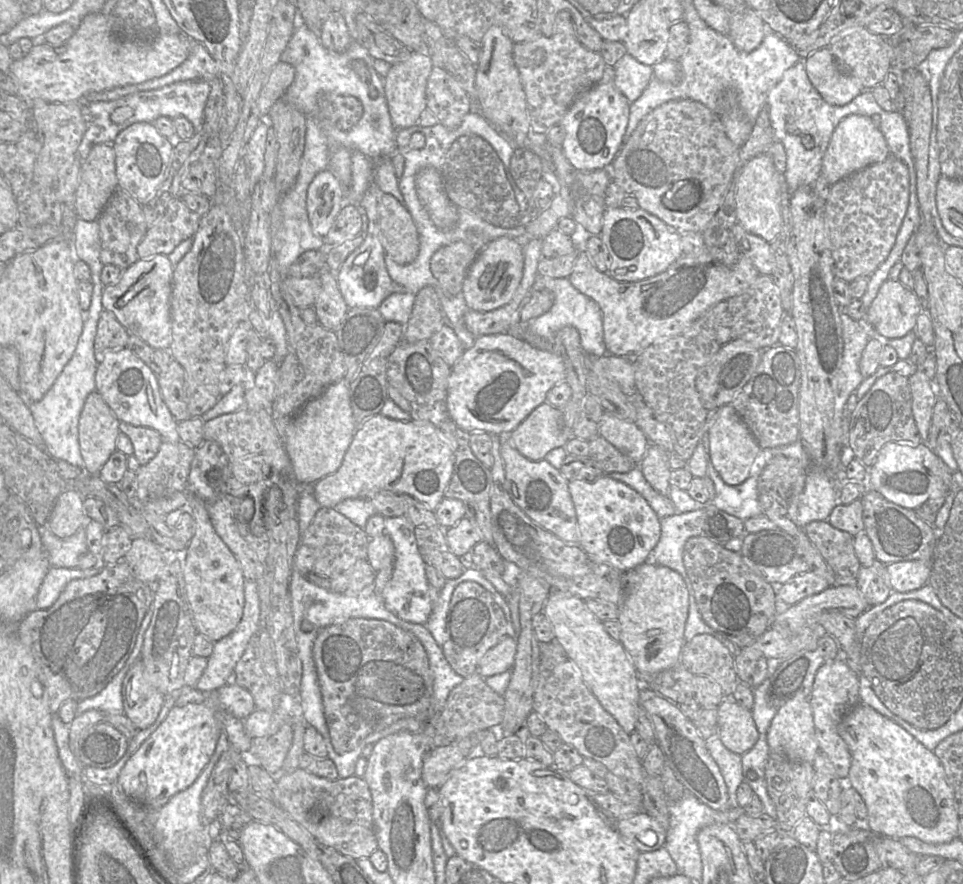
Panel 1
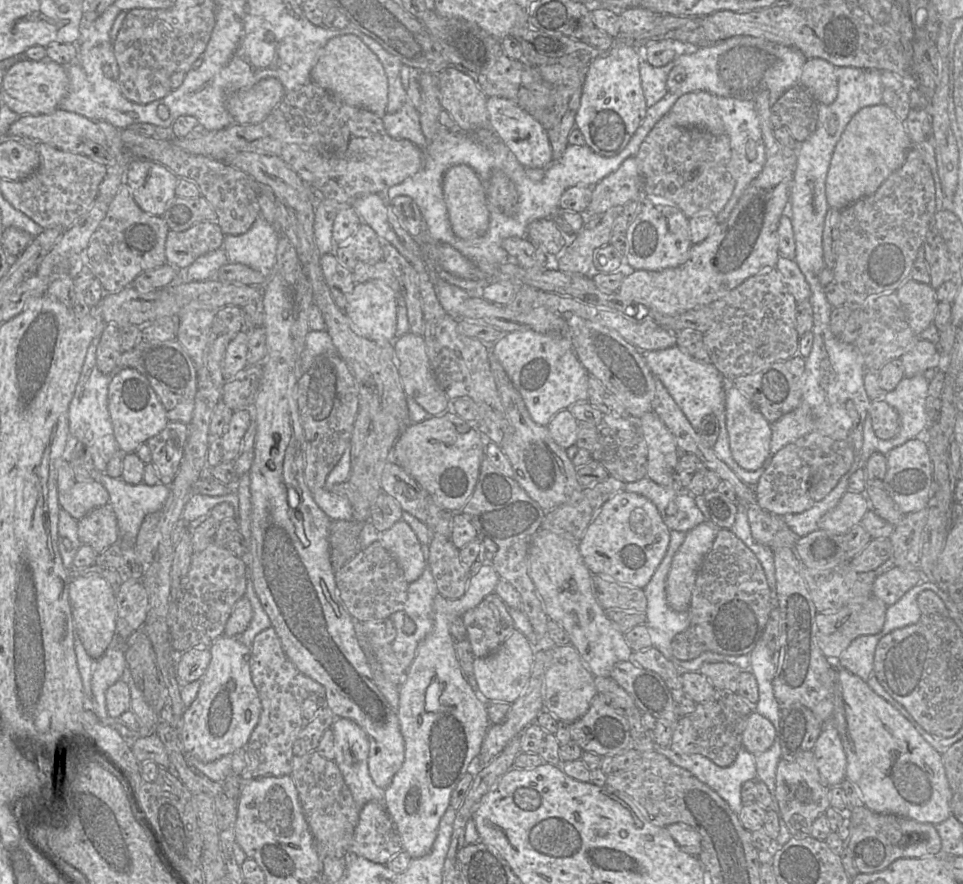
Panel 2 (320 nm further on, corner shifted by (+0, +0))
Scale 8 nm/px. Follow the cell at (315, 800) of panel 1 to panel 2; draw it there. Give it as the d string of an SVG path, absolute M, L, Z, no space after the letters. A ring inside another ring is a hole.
M371 801L359 810L349 853L386 865L402 851L395 825L383 805Z

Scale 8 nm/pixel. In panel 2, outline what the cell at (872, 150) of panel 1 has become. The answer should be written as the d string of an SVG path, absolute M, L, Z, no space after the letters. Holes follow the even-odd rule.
M881 103L860 109L846 126L833 152L825 184L829 208L841 210L874 194L903 165L911 147L904 121L890 107Z

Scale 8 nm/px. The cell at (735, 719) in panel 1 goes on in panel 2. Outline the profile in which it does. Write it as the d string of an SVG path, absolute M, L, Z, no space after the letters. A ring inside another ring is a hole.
M757 712L750 713L742 735L742 746L753 755L759 755L769 749L776 737L772 723Z

